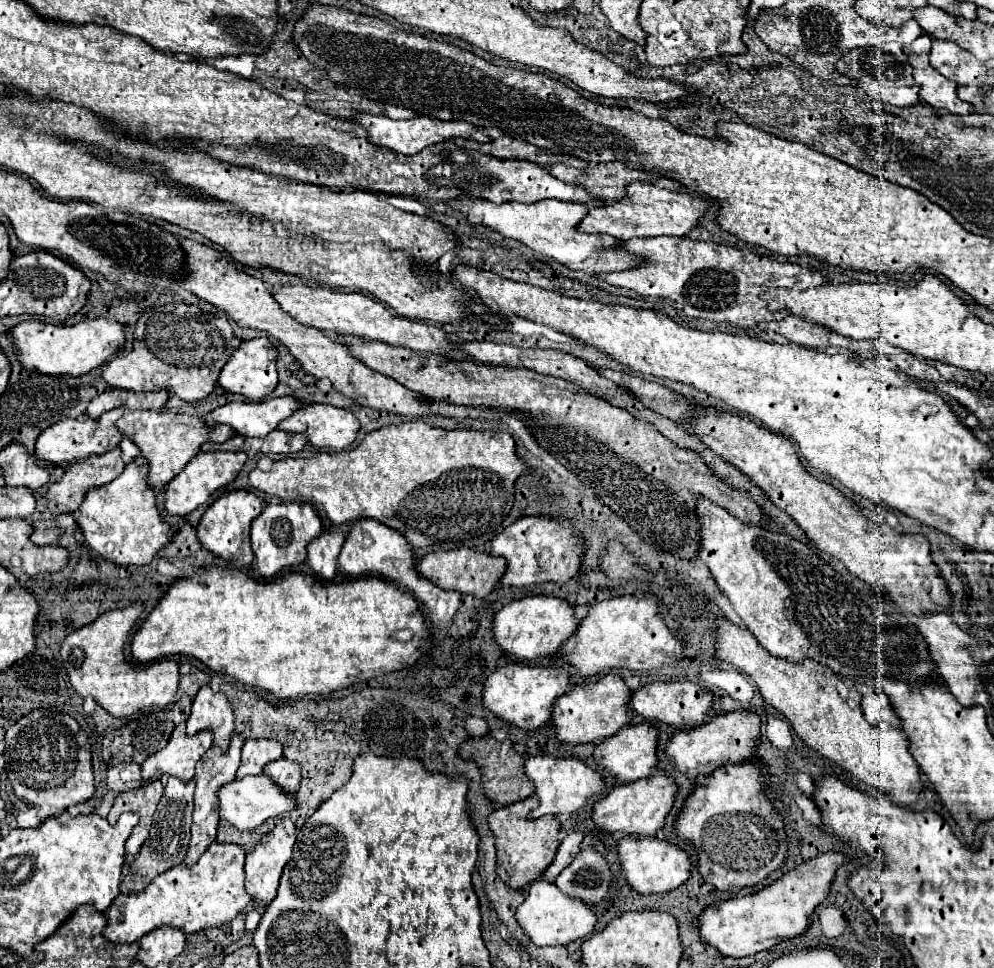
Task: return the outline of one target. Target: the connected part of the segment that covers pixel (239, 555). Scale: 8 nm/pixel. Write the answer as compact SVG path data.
M230 491L220 499L216 499L200 517L198 541L202 543L202 547L222 557L224 561L238 567L248 567L254 559L254 553L250 549L250 523L260 515L260 511L262 511L262 501L254 493Z

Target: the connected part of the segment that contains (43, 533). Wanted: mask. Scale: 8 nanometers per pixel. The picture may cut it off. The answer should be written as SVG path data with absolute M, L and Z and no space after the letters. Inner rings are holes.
M34 521L34 531L30 535L32 543L36 545L54 545L62 529L58 529L52 521Z

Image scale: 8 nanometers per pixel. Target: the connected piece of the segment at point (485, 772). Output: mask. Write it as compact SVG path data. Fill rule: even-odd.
M490 735L484 737L470 737L466 739L460 749L458 755L464 761L474 761L482 773L482 787L484 787L484 795L494 803L494 805L512 805L516 801L522 801L526 797L530 797L534 793L534 785L526 779L524 775L524 757L518 755L512 749L510 741L496 741Z

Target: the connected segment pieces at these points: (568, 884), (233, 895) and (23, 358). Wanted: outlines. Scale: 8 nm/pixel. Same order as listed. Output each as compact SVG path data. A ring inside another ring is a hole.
M588 847L580 851L568 867L564 867L554 883L562 893L582 899L586 905L594 905L606 897L610 879L610 869L604 857Z
M212 843L196 865L172 867L160 873L140 893L120 893L104 913L104 939L112 943L136 943L142 935L160 927L174 927L182 933L196 933L232 921L252 903L252 897L244 891L244 857L246 855L240 845Z
M82 319L76 325L52 325L42 321L24 321L10 329L18 361L26 371L40 371L44 375L72 375L80 377L94 367L100 367L114 357L124 345L122 325L110 319Z

